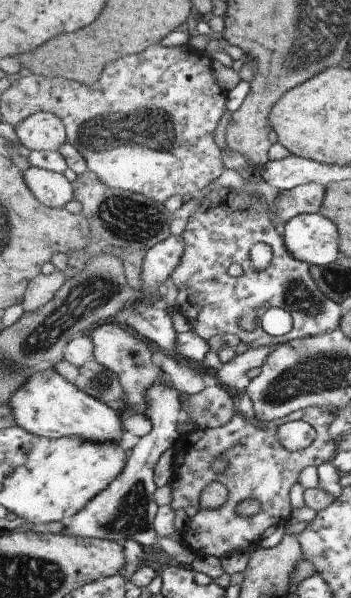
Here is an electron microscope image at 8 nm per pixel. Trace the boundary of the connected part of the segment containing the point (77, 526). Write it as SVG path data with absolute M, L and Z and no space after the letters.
M153 382L147 390L147 410L153 424L153 432L140 441L129 451L125 470L109 484L108 489L103 490L92 502L79 510L75 516L65 520L63 536L81 536L81 538L95 538L95 540L109 540L120 543L125 540L135 540L143 546L158 546L169 557L173 557L178 564L190 566L196 555L189 552L186 545L176 543L168 538L159 536L153 526L153 518L157 514L157 502L153 498L155 482L155 466L161 460L161 456L169 449L173 449L180 439L177 432L179 413L182 411L179 404L179 392L175 388L169 388L165 382Z

